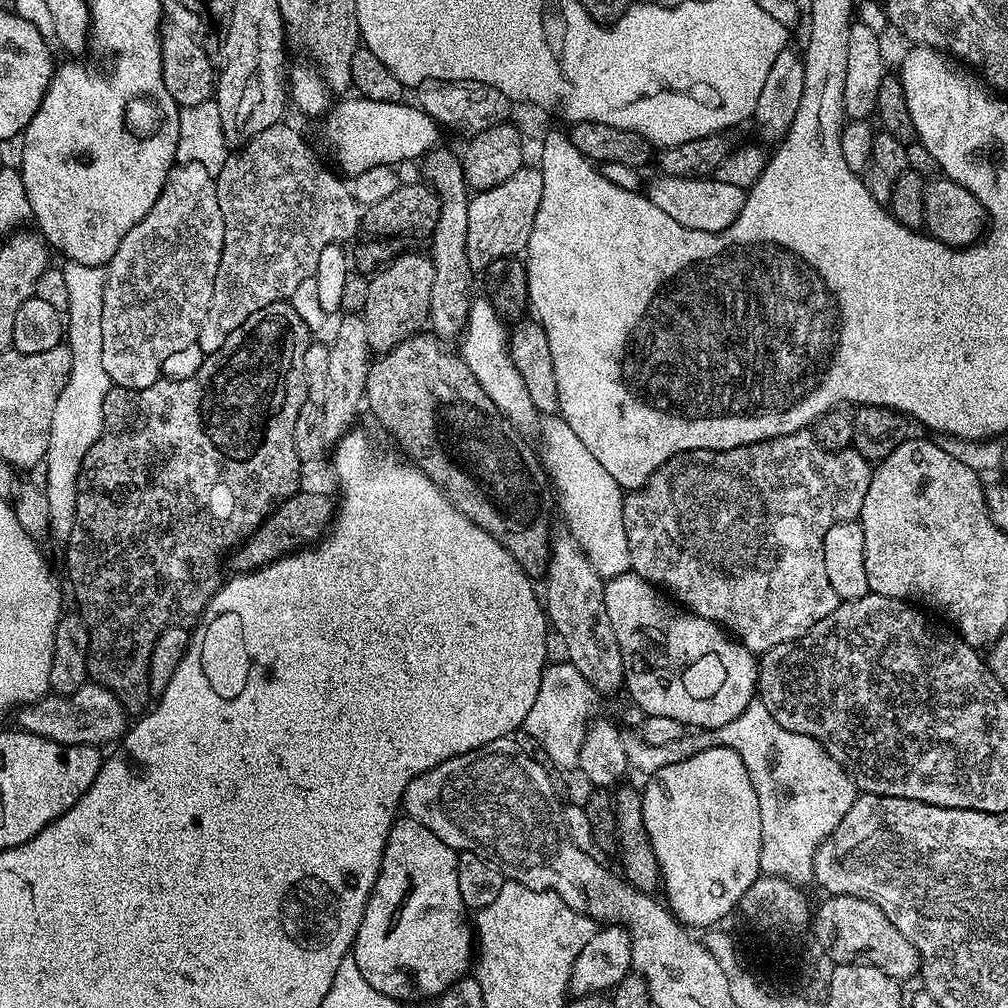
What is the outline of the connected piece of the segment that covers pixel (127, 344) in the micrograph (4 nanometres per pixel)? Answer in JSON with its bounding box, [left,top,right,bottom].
[102,160,223,388]

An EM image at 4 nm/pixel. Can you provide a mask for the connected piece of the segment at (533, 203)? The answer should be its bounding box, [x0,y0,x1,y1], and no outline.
[466,167,544,266]

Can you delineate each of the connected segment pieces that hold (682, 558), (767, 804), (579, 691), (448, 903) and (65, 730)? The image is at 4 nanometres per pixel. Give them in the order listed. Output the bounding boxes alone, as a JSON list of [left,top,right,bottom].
[[622,431,874,654],[718,707,858,886],[522,663,598,765],[350,818,474,1001],[19,686,130,746]]

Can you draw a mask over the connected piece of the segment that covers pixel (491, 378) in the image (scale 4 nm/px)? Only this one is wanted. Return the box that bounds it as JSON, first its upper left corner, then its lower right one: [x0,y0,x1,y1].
[462,299,528,418]

